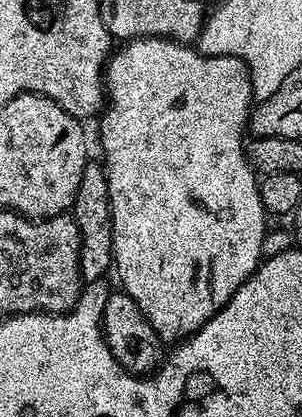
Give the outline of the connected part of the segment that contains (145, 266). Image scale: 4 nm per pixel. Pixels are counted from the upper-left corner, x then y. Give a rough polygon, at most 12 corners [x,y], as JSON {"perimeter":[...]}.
{"perimeter":[[106,62],[112,256],[161,342],[262,261],[252,74]]}

